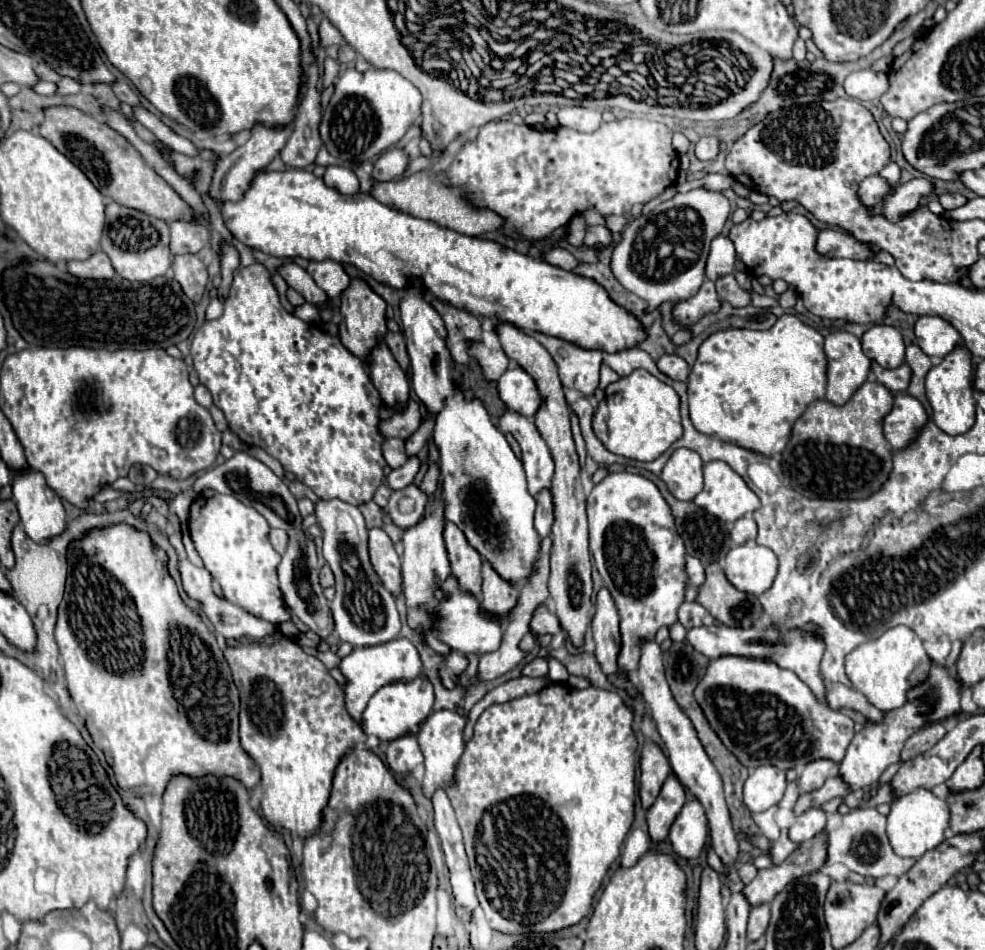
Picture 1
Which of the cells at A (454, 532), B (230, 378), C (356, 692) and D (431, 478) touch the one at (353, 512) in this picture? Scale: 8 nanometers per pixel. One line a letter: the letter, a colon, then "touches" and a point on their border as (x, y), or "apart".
A: apart
B: touches (341, 499)
C: touches (375, 644)
D: apart

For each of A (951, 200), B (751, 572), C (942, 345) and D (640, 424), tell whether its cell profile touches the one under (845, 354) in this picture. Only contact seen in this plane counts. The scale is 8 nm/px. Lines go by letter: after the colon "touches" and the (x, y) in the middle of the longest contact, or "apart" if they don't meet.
A: apart
B: apart
C: apart
D: apart

